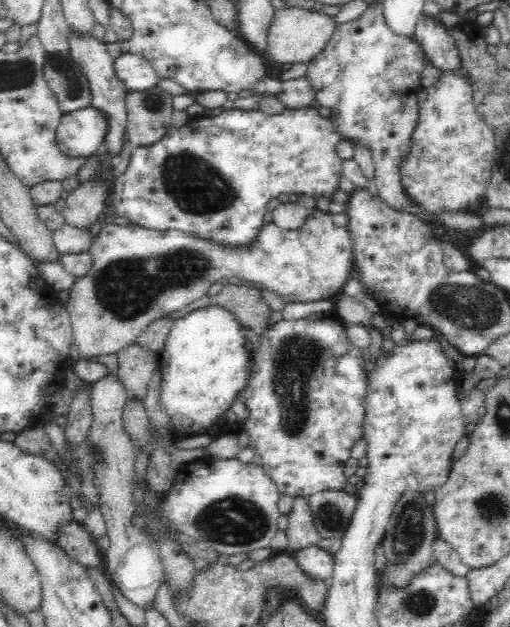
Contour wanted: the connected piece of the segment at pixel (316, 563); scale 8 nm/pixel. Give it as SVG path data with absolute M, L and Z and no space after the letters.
M312 544L300 548L294 553L297 565L313 579L325 579L327 586L331 586L332 572L334 569L334 558L330 551L324 550Z

